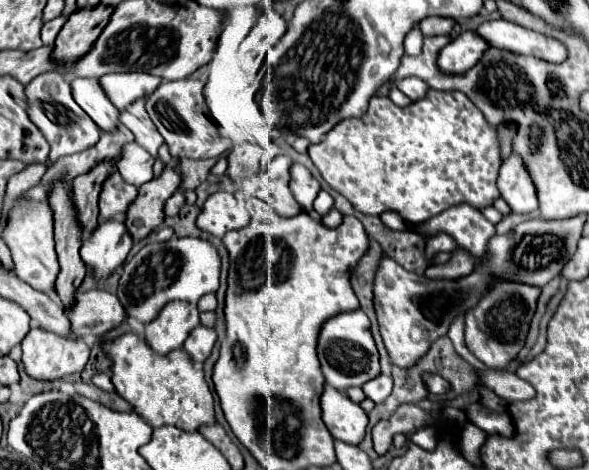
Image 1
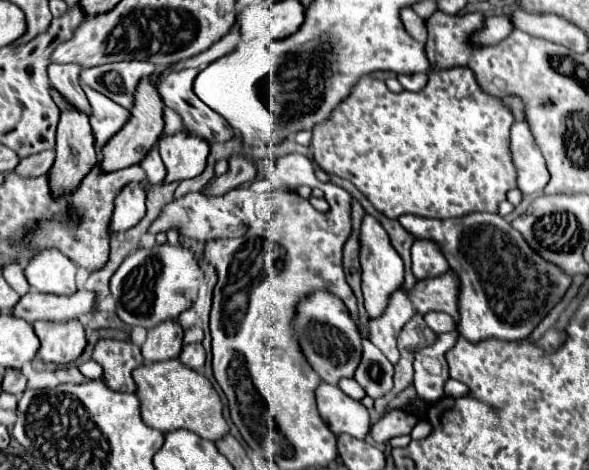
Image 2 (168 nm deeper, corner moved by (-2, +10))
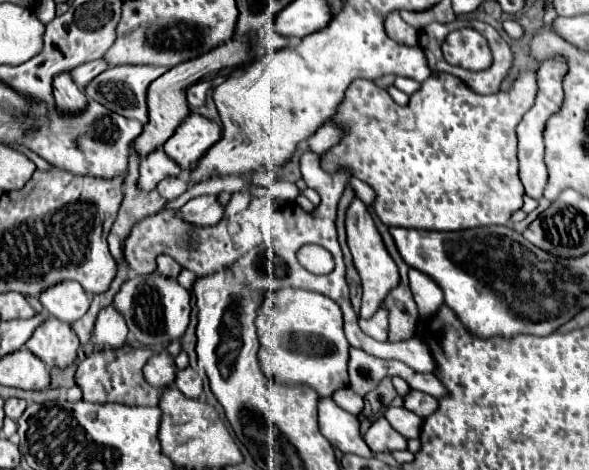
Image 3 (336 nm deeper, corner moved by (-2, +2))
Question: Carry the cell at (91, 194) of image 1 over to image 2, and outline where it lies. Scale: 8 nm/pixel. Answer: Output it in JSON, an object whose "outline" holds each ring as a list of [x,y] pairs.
{"outline":[[[145,77],[139,87],[137,87],[137,93],[135,93],[135,103],[133,103],[133,109],[131,109],[131,117],[125,125],[125,129],[121,129],[119,133],[115,133],[103,147],[101,147],[101,171],[103,173],[113,173],[117,169],[125,169],[125,167],[131,167],[131,165],[137,165],[145,153],[155,145],[155,141],[159,139],[161,131],[163,131],[163,105],[161,101],[157,99],[157,89],[153,85],[153,77]]]}

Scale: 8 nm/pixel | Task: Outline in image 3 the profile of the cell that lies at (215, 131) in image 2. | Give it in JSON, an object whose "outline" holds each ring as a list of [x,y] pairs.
{"outline":[[[199,81],[195,85],[191,85],[187,89],[187,103],[189,105],[197,105],[197,107],[203,107],[205,105],[205,99],[207,99],[207,91],[211,89],[211,81]]]}

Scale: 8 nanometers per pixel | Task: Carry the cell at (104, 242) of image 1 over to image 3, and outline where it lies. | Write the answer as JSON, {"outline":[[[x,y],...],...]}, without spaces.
{"outline":[[[155,149],[153,153],[147,153],[141,159],[141,169],[139,169],[139,187],[143,191],[151,191],[157,187],[159,181],[165,177],[181,177],[183,169],[161,149]]]}

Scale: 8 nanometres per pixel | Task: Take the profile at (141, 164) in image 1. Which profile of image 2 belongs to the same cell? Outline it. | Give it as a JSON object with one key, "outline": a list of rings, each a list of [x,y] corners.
{"outline":[[[153,147],[153,149],[143,157],[143,161],[141,161],[139,165],[145,169],[147,179],[149,179],[151,185],[157,185],[157,183],[163,181],[163,177],[165,177],[165,165],[163,165],[163,161],[161,161],[161,157],[159,157],[159,149],[157,149],[157,147]]]}

